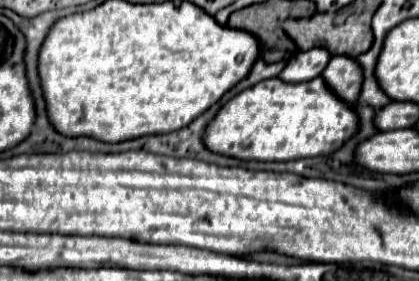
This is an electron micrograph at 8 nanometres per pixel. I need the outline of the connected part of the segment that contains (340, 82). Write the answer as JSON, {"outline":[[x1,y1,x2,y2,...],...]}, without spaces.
{"outline":[[332,57,322,71,328,87,346,103,356,103,360,97,360,85,364,81,360,63,352,57]]}

